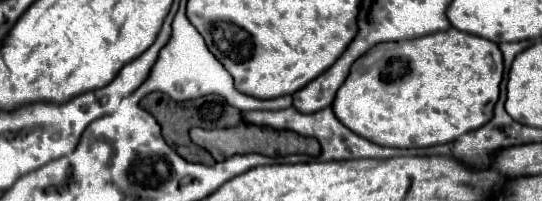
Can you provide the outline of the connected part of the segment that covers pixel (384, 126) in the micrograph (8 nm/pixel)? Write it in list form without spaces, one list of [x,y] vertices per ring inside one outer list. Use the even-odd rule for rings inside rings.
[[[456,28],[406,42],[384,42],[354,62],[332,110],[346,128],[380,146],[446,144],[490,120],[504,72],[500,54],[498,44]]]

